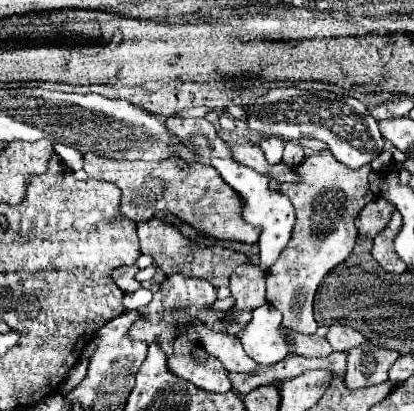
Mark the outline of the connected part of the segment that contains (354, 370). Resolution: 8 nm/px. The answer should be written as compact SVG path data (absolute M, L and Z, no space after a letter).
M372 341L348 351L348 371L344 383L350 389L378 385L388 379L388 369L396 361L396 351L384 349Z

